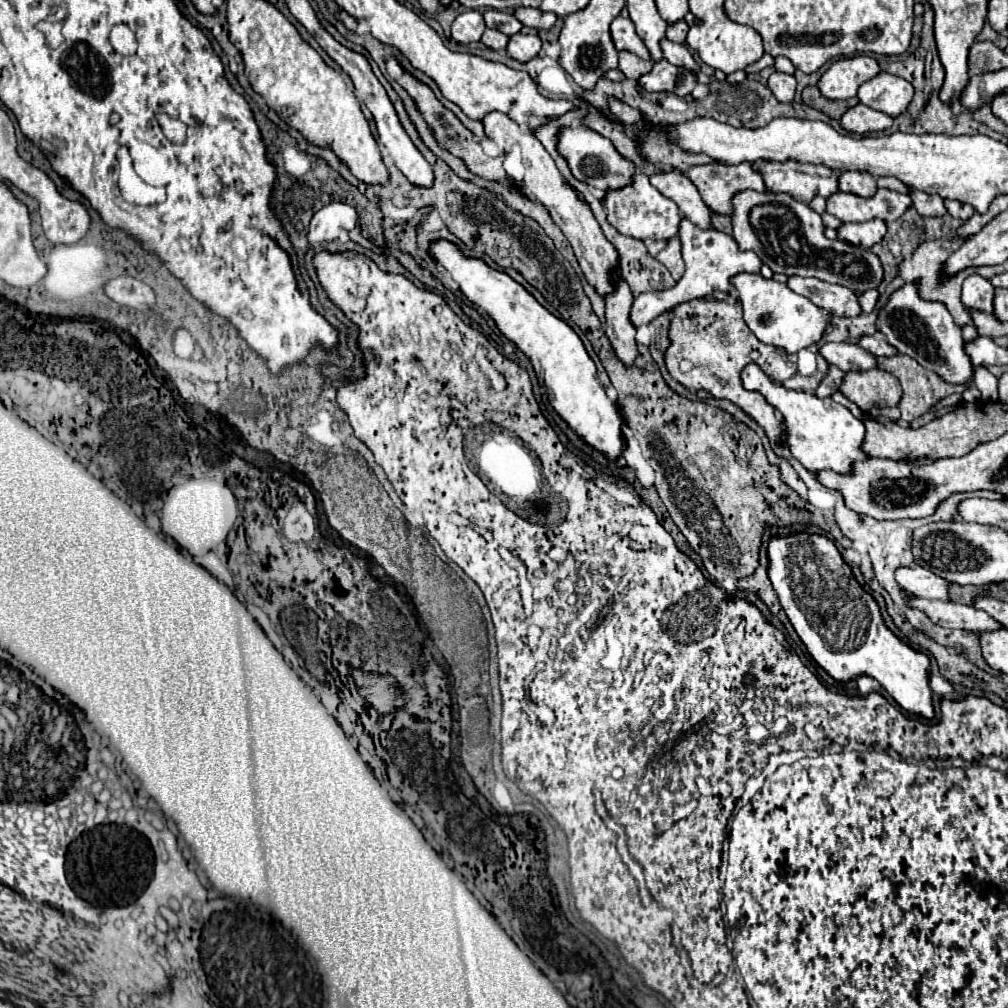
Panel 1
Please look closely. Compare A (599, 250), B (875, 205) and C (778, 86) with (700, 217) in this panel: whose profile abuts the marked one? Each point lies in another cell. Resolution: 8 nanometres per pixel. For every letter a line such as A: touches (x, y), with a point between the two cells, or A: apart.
A: apart
B: apart
C: apart

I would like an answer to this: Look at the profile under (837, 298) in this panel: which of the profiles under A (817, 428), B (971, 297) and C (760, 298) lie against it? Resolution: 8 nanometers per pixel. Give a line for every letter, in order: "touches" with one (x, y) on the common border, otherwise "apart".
A: apart
B: apart
C: touches (801, 295)

